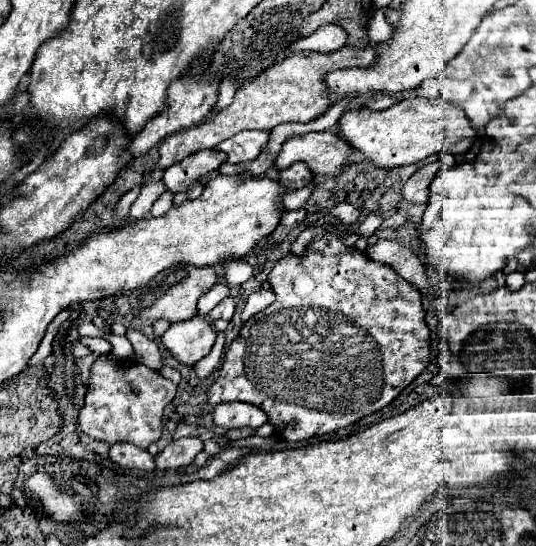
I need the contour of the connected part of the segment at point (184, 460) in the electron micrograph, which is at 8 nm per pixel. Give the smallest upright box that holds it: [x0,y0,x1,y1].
[157,437,203,469]

